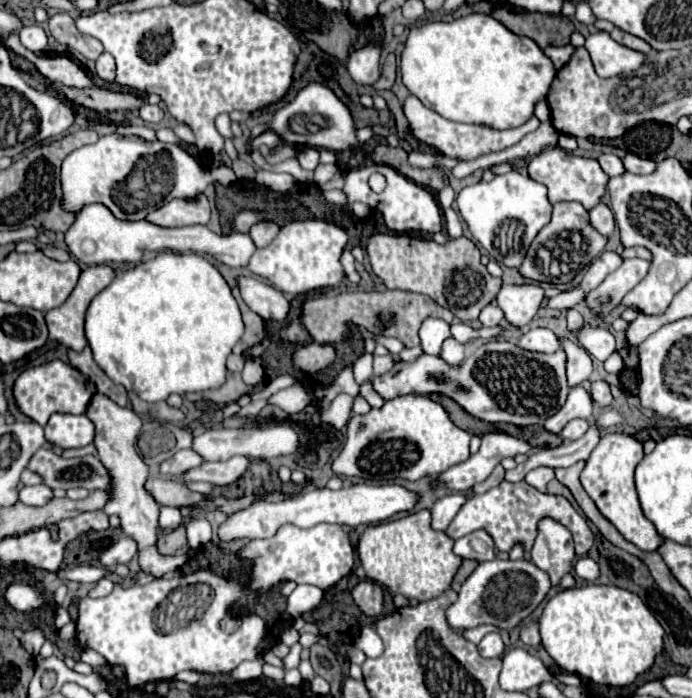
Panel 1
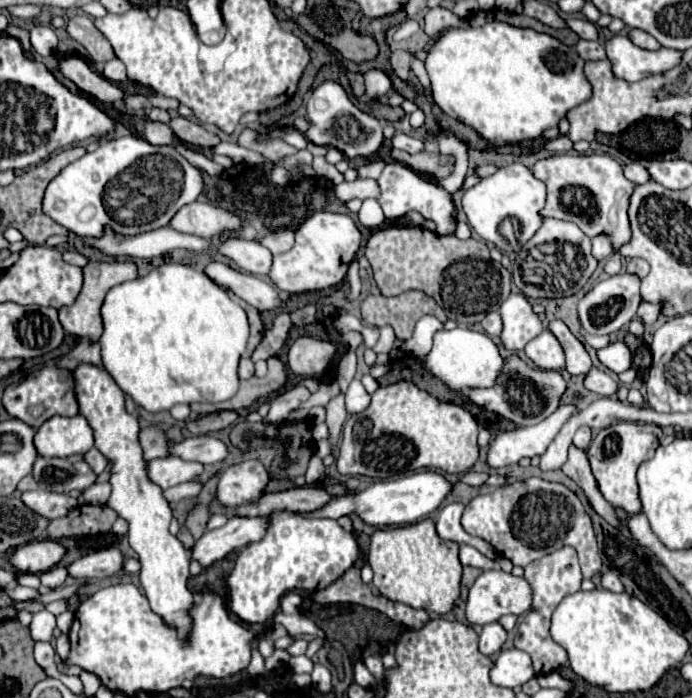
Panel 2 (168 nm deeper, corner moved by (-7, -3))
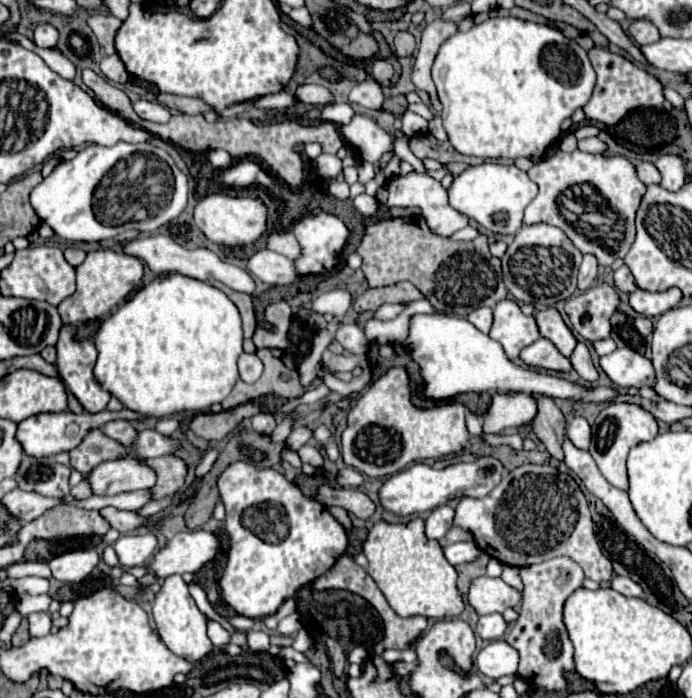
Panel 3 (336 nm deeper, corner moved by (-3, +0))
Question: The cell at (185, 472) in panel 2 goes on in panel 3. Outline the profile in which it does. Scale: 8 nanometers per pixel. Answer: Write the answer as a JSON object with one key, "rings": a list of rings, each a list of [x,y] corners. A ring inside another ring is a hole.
{"rings":[[[129,452],[125,458],[109,460],[93,468],[93,472],[89,472],[89,480],[93,494],[113,496],[119,492],[153,488],[157,476],[151,466],[147,466],[133,452]]]}

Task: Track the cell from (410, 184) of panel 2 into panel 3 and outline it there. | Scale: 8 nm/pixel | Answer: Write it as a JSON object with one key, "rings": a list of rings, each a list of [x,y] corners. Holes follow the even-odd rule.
{"rings":[[[409,172],[405,176],[395,176],[387,182],[387,202],[385,208],[393,208],[393,206],[417,206],[423,210],[423,218],[427,220],[429,228],[439,234],[439,236],[451,236],[453,232],[465,228],[469,224],[467,216],[463,216],[461,212],[455,212],[455,208],[451,208],[449,198],[447,198],[447,190],[441,186],[441,182],[433,180],[429,174],[419,174],[419,172]]]}

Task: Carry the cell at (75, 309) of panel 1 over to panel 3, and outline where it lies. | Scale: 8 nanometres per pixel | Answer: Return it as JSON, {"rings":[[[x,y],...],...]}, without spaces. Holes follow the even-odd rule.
{"rings":[[[115,250],[89,252],[85,262],[77,266],[77,292],[59,304],[61,320],[69,326],[91,320],[103,320],[123,298],[127,298],[129,292],[135,290],[135,286],[141,282],[141,276],[143,264],[135,256],[121,254]]]}

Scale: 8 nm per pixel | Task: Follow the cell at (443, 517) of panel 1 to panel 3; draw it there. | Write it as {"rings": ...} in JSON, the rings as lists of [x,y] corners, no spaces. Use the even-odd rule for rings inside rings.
{"rings":[[[443,504],[443,506],[435,508],[425,520],[427,538],[441,540],[453,528],[453,516],[455,516],[455,510],[449,504]]]}

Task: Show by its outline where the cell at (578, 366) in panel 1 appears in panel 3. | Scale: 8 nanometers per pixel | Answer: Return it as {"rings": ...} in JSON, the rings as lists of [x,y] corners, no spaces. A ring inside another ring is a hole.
{"rings":[[[545,308],[545,310],[537,312],[535,320],[537,320],[541,336],[551,340],[563,356],[571,358],[571,352],[575,350],[577,340],[571,334],[571,330],[565,326],[565,322],[563,322],[561,314],[557,312],[557,308]]]}

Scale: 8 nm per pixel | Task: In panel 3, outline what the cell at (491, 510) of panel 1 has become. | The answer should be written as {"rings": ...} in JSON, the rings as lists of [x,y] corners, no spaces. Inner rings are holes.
{"rings":[[[547,464],[519,466],[505,474],[487,496],[461,498],[455,506],[453,524],[471,532],[485,554],[509,566],[523,568],[555,556],[569,556],[595,582],[611,580],[613,576],[611,562],[597,544],[583,492],[571,476]]]}

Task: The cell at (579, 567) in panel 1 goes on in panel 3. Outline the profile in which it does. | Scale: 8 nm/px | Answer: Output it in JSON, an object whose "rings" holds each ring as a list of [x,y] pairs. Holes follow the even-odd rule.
{"rings":[[[613,576],[611,578],[611,588],[625,594],[625,596],[637,596],[641,598],[643,596],[643,590],[639,584],[635,584],[631,578],[623,578],[623,576]]]}

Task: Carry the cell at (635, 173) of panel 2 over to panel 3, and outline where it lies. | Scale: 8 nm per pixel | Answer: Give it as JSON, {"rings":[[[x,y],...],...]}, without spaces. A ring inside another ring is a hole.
{"rings":[[[641,162],[635,166],[635,170],[637,170],[637,176],[643,184],[659,184],[659,180],[661,180],[659,170],[651,162]]]}

